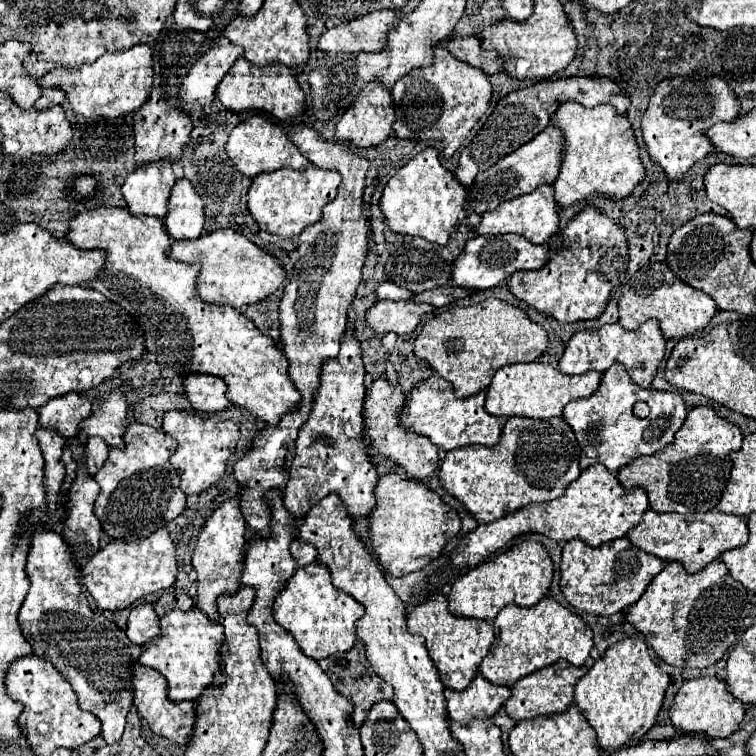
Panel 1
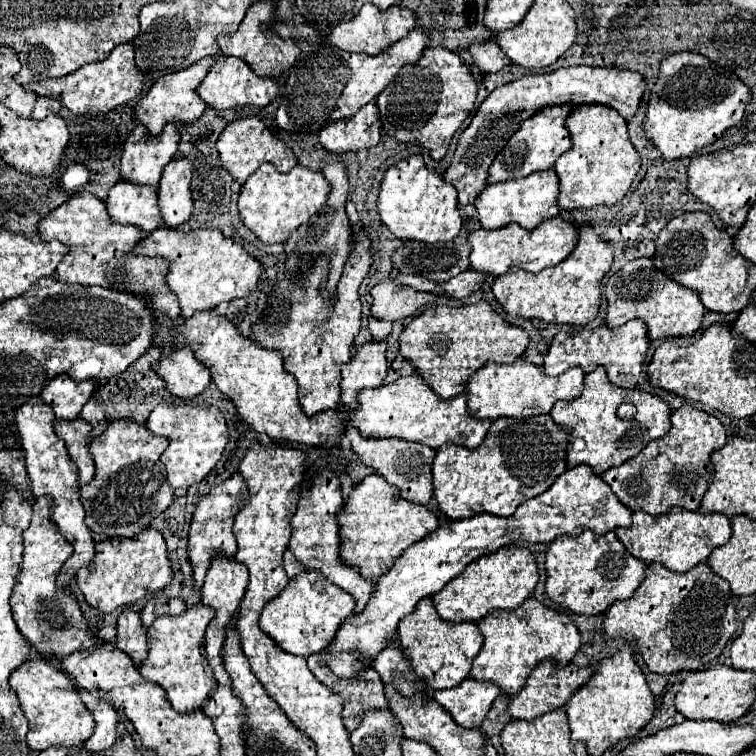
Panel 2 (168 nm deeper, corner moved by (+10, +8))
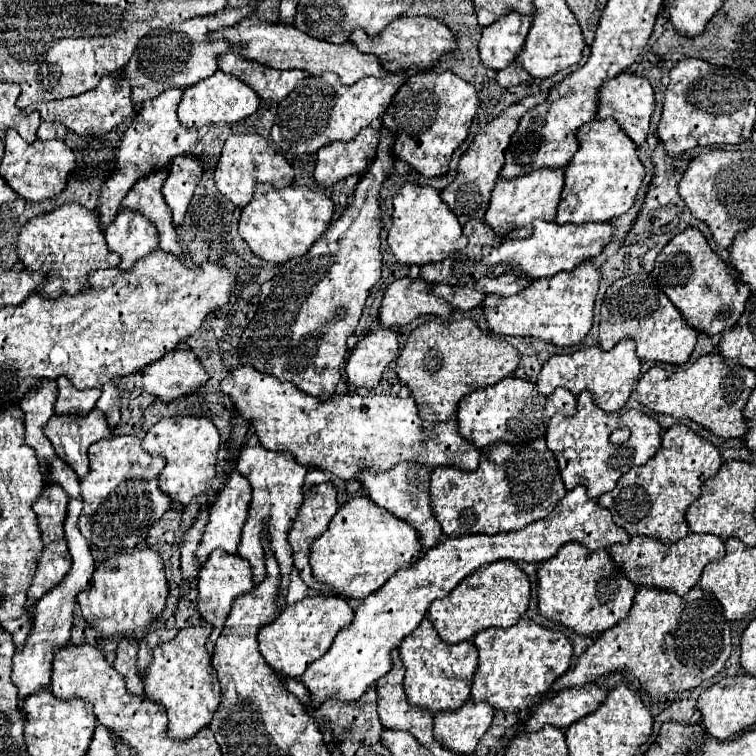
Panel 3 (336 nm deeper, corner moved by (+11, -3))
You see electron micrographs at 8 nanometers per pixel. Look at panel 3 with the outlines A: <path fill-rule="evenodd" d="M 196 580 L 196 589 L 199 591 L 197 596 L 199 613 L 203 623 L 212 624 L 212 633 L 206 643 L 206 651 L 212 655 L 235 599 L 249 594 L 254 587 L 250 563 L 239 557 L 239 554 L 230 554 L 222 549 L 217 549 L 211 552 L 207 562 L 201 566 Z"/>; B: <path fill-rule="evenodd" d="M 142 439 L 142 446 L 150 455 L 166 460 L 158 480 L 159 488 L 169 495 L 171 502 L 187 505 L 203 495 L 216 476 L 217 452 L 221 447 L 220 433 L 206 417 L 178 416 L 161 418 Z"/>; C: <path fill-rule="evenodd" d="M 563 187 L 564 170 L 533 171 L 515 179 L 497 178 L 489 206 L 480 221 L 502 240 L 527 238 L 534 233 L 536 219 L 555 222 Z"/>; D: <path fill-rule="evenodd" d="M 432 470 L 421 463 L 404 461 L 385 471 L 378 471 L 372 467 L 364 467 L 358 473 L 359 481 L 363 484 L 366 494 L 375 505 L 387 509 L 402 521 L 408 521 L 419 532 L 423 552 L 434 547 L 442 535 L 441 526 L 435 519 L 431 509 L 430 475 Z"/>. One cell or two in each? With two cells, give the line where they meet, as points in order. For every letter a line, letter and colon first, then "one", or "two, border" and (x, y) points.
A: one
B: one
C: one
D: one

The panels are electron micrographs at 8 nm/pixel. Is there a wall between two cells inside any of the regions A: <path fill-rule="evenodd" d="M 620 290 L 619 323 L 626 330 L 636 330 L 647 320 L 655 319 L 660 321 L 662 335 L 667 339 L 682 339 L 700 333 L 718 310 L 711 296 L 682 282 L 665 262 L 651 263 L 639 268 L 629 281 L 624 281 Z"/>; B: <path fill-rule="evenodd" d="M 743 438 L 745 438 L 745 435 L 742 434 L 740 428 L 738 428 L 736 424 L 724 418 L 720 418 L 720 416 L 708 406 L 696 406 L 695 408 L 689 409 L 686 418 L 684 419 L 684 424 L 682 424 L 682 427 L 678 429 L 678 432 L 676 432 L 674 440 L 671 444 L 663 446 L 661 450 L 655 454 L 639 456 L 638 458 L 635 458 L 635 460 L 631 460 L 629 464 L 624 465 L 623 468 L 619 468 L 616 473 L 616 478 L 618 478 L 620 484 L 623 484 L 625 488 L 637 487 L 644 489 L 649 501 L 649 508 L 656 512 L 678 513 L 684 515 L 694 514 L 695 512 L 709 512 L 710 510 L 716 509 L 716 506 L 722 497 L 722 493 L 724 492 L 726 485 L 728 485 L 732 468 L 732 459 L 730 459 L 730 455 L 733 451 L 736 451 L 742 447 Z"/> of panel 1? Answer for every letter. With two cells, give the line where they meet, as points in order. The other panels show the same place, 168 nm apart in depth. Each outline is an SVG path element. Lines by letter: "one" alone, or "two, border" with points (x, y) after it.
A: one
B: one

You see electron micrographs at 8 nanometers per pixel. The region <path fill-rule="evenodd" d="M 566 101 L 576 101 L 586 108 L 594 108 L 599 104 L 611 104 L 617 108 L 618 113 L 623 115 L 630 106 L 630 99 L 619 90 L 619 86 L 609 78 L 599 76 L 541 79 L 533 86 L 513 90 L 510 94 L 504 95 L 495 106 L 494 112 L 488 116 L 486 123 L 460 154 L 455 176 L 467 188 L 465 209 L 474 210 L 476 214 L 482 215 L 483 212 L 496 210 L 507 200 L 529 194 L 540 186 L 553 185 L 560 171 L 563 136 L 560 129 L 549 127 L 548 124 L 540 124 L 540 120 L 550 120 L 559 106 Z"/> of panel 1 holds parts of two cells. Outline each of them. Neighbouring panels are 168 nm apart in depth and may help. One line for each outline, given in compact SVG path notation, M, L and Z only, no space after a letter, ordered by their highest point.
M599 76L541 79L533 86L513 90L498 101L486 123L478 130L470 144L462 150L458 169L455 170L458 181L468 189L478 172L494 166L502 157L515 152L549 127L548 124L540 124L540 120L550 120L559 106L566 101L576 101L586 108L611 104L623 115L630 106L630 99L619 90L619 86L609 78Z
M547 127L515 152L498 160L494 166L478 172L471 186L467 189L465 209L474 210L476 214L496 210L512 198L529 194L545 184L553 185L560 171L563 152L563 136L556 127Z

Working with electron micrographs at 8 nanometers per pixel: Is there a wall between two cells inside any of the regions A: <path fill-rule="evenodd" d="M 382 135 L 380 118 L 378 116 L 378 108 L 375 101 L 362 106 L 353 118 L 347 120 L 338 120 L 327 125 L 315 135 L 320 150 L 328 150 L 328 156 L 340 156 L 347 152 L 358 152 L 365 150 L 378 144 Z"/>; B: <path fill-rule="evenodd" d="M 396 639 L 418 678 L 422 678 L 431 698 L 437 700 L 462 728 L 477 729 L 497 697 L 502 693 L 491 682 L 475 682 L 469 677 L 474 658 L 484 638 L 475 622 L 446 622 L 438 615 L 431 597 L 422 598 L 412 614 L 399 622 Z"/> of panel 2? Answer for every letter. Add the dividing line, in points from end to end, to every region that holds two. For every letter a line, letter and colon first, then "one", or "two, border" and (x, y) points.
A: one
B: two, border (468, 677), (452, 687), (435, 689), (431, 693)

